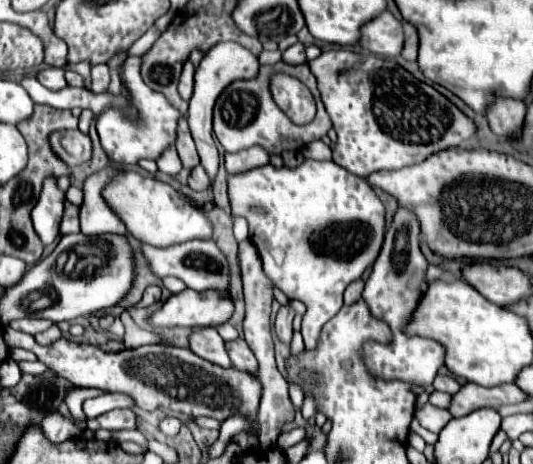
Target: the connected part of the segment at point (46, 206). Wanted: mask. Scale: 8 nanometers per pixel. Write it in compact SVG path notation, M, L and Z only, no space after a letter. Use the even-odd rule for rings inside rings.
M55 178L45 180L39 202L31 212L35 232L41 238L43 246L49 246L59 236L59 224L61 224L63 216L63 202L65 202L65 194L57 188Z

